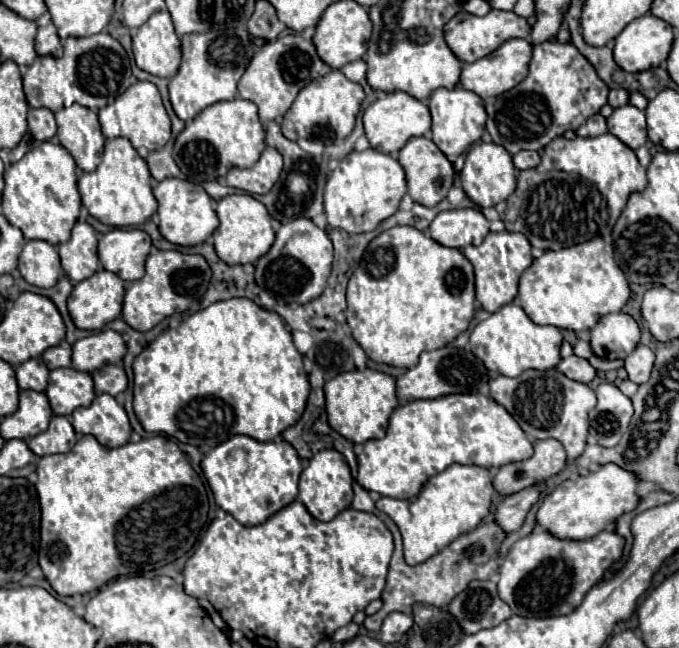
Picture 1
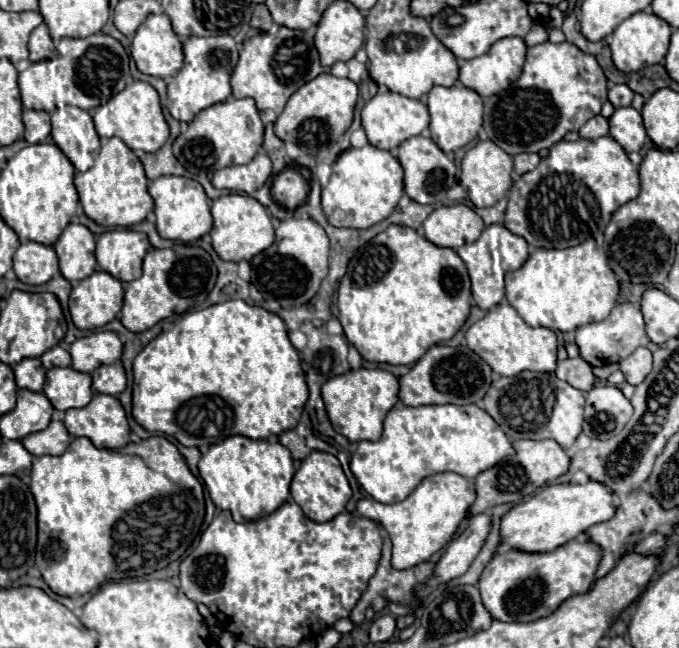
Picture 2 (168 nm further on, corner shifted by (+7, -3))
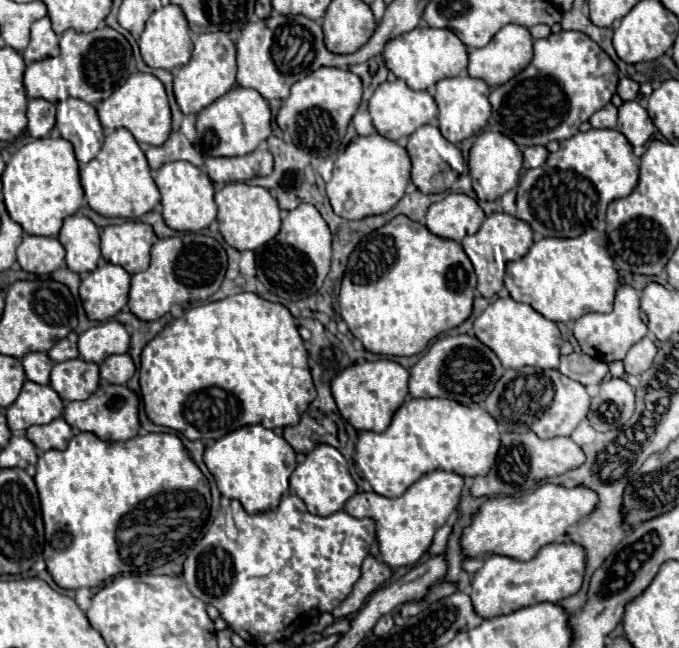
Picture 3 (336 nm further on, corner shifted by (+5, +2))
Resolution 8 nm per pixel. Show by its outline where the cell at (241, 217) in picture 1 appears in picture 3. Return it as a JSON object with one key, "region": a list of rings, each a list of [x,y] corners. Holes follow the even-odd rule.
{"region":[[[228,183],[216,193],[218,205],[218,227],[224,241],[238,251],[256,251],[266,241],[274,239],[280,231],[282,218],[276,199],[264,187],[254,187],[246,183]]]}

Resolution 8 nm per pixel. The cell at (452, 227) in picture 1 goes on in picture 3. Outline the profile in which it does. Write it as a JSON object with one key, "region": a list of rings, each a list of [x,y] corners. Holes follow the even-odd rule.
{"region":[[[450,193],[442,201],[430,205],[426,227],[438,237],[462,241],[466,235],[474,235],[484,219],[484,211],[472,197]]]}

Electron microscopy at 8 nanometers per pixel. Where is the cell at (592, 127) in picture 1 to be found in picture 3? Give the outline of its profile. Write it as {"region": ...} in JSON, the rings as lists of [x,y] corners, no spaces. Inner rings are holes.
{"region":[[[608,103],[606,107],[602,107],[590,117],[590,125],[594,129],[616,129],[616,115],[618,115],[618,109],[612,103]]]}

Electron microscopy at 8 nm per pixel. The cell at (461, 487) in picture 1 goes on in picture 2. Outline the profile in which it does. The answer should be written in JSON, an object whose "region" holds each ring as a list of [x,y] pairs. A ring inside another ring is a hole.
{"region":[[[442,472],[434,476],[426,476],[420,486],[402,502],[382,504],[372,498],[358,500],[356,512],[364,518],[370,518],[384,526],[392,540],[392,566],[398,570],[412,568],[420,562],[428,562],[438,550],[442,550],[458,530],[460,522],[466,518],[468,506],[476,500],[474,482],[454,474]]]}

